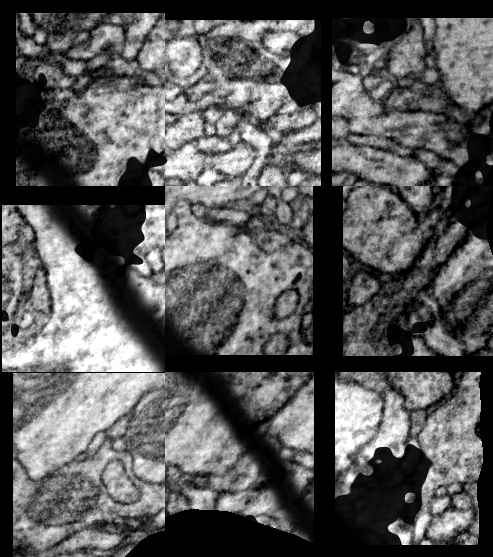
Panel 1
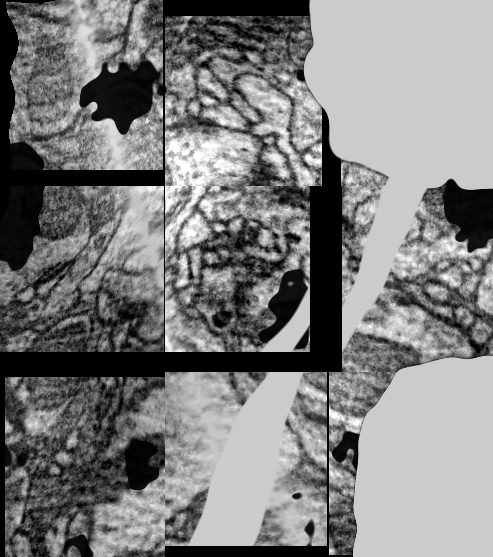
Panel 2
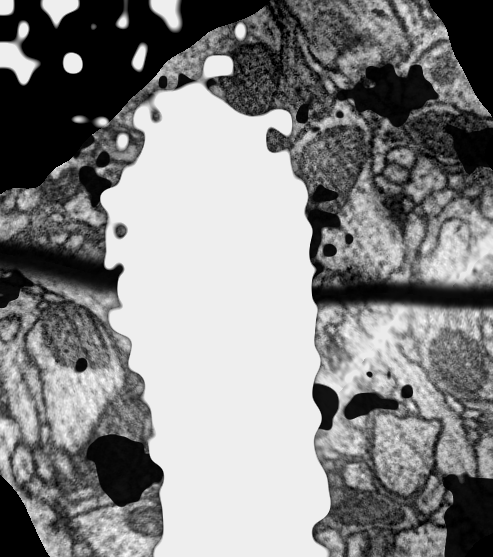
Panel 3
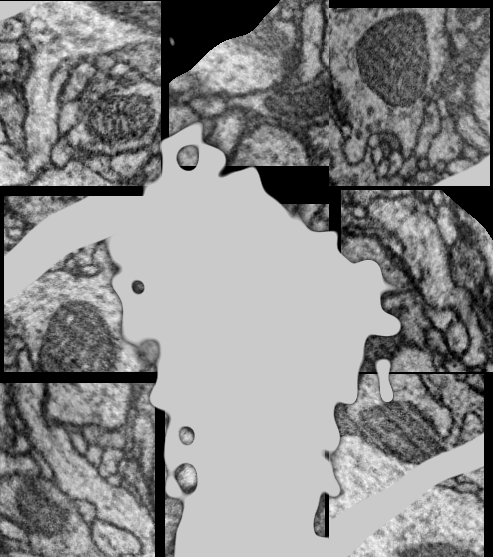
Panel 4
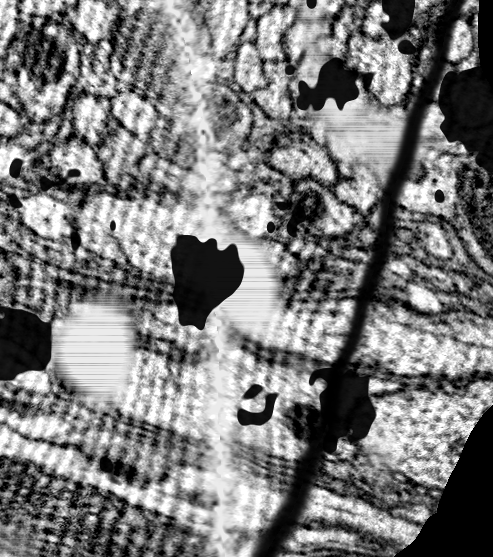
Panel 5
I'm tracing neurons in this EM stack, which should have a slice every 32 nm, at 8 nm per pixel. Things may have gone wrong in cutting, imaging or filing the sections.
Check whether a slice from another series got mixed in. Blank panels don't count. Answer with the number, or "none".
5

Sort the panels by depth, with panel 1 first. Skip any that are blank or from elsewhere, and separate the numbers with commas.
1, 4, 3, 2

